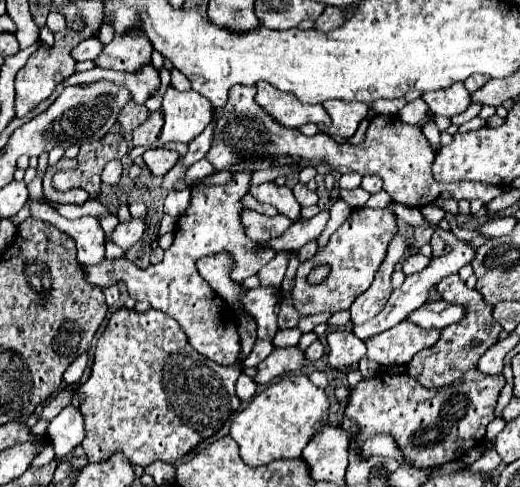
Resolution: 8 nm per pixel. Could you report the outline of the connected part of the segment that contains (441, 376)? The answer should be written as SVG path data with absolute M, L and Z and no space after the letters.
M451 274L445 276L439 284L437 290L441 294L441 298L449 304L461 304L467 308L467 314L461 322L451 324L447 328L441 330L441 338L435 346L417 352L417 356L409 362L409 374L419 380L423 386L427 388L439 388L439 386L447 386L451 382L455 382L459 376L463 376L463 372L467 372L469 368L477 366L479 356L497 342L497 336L501 332L501 324L493 318L493 306L483 302L483 298L479 296L477 290L469 290L465 286L465 282L459 278L459 274Z

